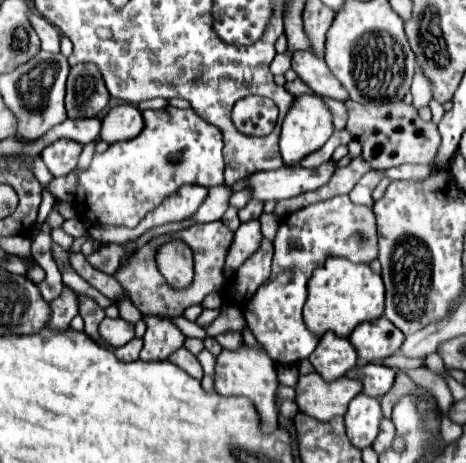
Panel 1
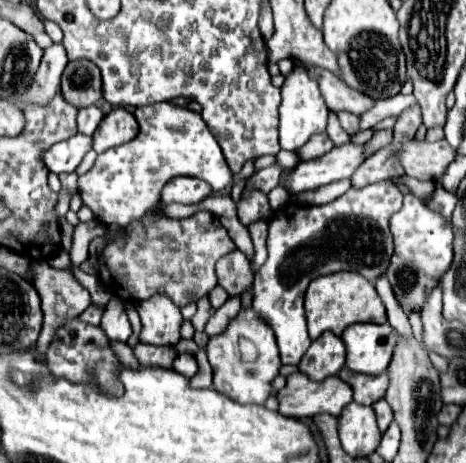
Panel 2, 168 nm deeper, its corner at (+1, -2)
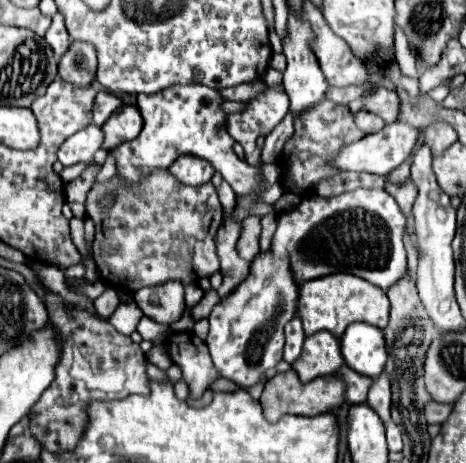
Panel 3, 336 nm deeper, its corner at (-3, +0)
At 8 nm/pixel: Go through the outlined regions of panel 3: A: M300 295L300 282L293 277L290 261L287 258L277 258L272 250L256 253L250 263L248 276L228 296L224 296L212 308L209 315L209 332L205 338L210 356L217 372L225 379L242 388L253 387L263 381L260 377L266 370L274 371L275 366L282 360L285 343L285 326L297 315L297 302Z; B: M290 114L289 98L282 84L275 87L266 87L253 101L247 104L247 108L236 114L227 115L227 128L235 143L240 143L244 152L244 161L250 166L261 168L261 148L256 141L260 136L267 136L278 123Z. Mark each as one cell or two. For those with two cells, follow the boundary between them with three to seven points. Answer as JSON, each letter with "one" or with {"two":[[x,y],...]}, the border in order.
{"A":"one","B":"one"}

